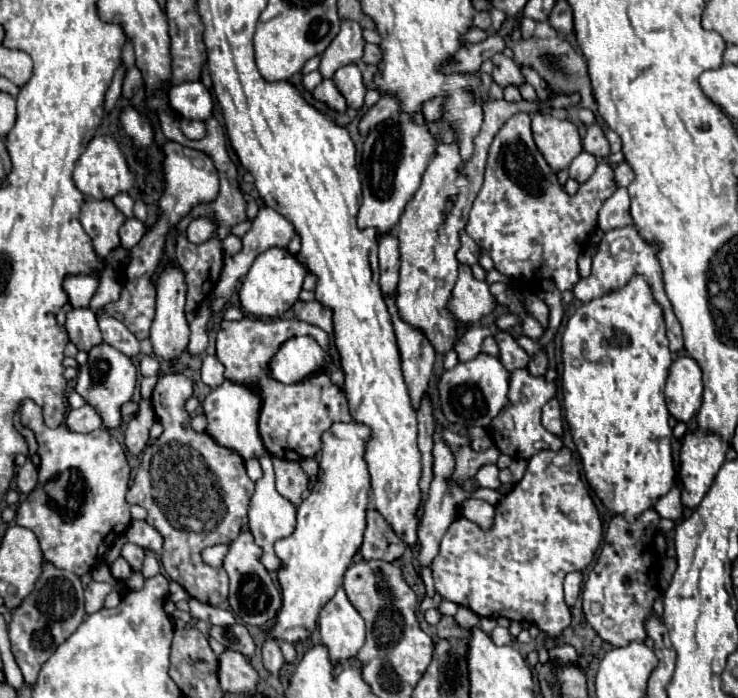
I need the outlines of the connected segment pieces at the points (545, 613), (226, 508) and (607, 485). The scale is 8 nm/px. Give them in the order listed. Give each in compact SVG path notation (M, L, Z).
M538 451L530 461L528 461L528 469L522 477L522 481L518 481L510 493L506 493L498 505L496 505L496 511L494 511L494 523L490 529L482 529L480 525L476 525L474 521L466 519L466 517L456 517L452 521L452 525L448 527L446 535L442 537L442 543L440 543L440 553L438 557L434 557L432 561L432 571L434 571L434 587L436 591L446 599L446 601L454 601L462 607L468 607L470 611L474 611L478 617L492 617L492 619L498 619L498 617L508 617L510 621L528 621L532 625L536 625L540 631L544 631L548 637L552 639L558 639L562 635L562 631L570 625L570 609L568 605L564 603L564 593L562 593L562 583L564 583L564 577L572 571L584 571L590 561L594 559L594 553L596 549L600 547L600 541L602 541L602 521L600 521L600 515L598 515L598 509L590 497L590 491L586 489L582 477L580 477L580 471L578 471L578 465L576 461L570 461L568 465L554 465L552 463L552 457L554 457L554 451Z
M168 375L158 379L152 405L158 421L164 425L164 433L142 451L142 461L126 501L142 505L148 511L146 521L164 537L162 565L170 579L180 583L200 603L220 605L228 597L228 577L222 569L206 565L202 551L238 537L248 523L254 483L246 475L240 455L220 447L208 433L194 433L190 429L190 417L184 411L190 395L192 381L188 377Z
M634 275L624 287L614 289L598 299L592 299L584 305L580 305L574 315L568 319L562 335L562 406L564 418L570 425L570 433L572 439L576 443L576 449L580 456L582 471L586 483L591 490L596 491L596 495L602 499L602 503L610 509L610 513L622 513L628 521L634 521L644 509L650 509L654 505L654 501L658 497L662 497L664 493L670 491L670 487L674 485L674 463L672 463L672 447L670 447L670 437L672 437L672 429L670 429L670 415L666 409L666 399L664 399L664 383L668 377L668 369L672 365L672 353L668 349L668 337L666 337L666 323L664 323L664 311L662 307L656 303L654 293L650 283L646 281L644 275Z

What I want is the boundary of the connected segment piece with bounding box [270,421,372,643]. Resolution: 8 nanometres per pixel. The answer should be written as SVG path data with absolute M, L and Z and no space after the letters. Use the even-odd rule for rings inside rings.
M358 421L332 423L332 427L322 433L320 473L314 489L298 507L296 531L274 545L276 555L284 563L278 571L282 609L278 611L276 625L270 631L274 639L302 643L312 635L318 611L334 597L336 589L342 585L344 571L362 545L370 503L370 473L364 459L370 435L370 427Z

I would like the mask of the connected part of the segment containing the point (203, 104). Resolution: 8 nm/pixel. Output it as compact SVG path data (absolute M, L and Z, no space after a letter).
M200 81L172 85L168 91L170 107L186 119L206 121L212 115L212 95Z

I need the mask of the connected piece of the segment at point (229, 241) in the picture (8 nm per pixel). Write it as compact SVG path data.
M228 235L228 237L224 237L224 241L222 241L222 251L224 251L226 257L228 257L228 255L236 255L240 249L242 249L242 241L240 241L240 237L236 237L236 235Z

